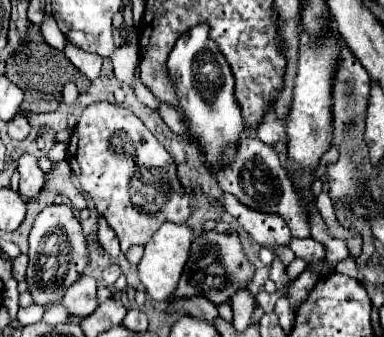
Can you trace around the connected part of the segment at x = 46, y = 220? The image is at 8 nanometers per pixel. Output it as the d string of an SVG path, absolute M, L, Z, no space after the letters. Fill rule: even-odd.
M50 205L42 209L30 231L26 269L26 283L34 305L48 307L50 303L58 303L64 297L66 289L82 277L84 267L88 265L88 255L90 251L86 245L86 237L72 209L68 205Z

